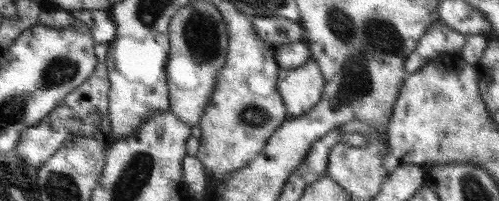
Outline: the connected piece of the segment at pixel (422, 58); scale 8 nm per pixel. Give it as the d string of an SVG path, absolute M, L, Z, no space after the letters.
M442 21L433 23L427 33L419 39L417 47L409 54L405 60L405 73L411 75L419 67L427 65L429 61L441 53L451 52L458 53L465 45L466 37L459 31L453 31L451 27L443 24Z

